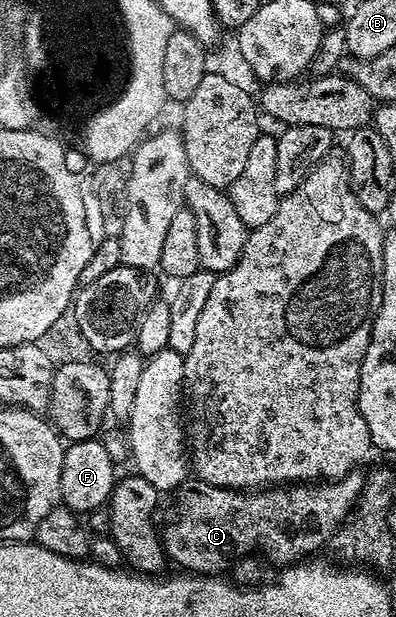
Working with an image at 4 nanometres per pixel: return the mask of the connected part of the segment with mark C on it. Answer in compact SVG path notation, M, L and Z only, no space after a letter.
M359 470L331 481L298 483L289 487L269 485L263 489L215 487L198 478L189 477L185 483L178 484L165 499L163 496L159 500L154 512L156 531L160 535L160 544L164 546L165 556L180 566L177 568L188 573L216 577L227 572L241 557L256 552L268 563L291 565L315 556L319 552L316 550L331 540L337 527L353 514L363 487L364 475Z

